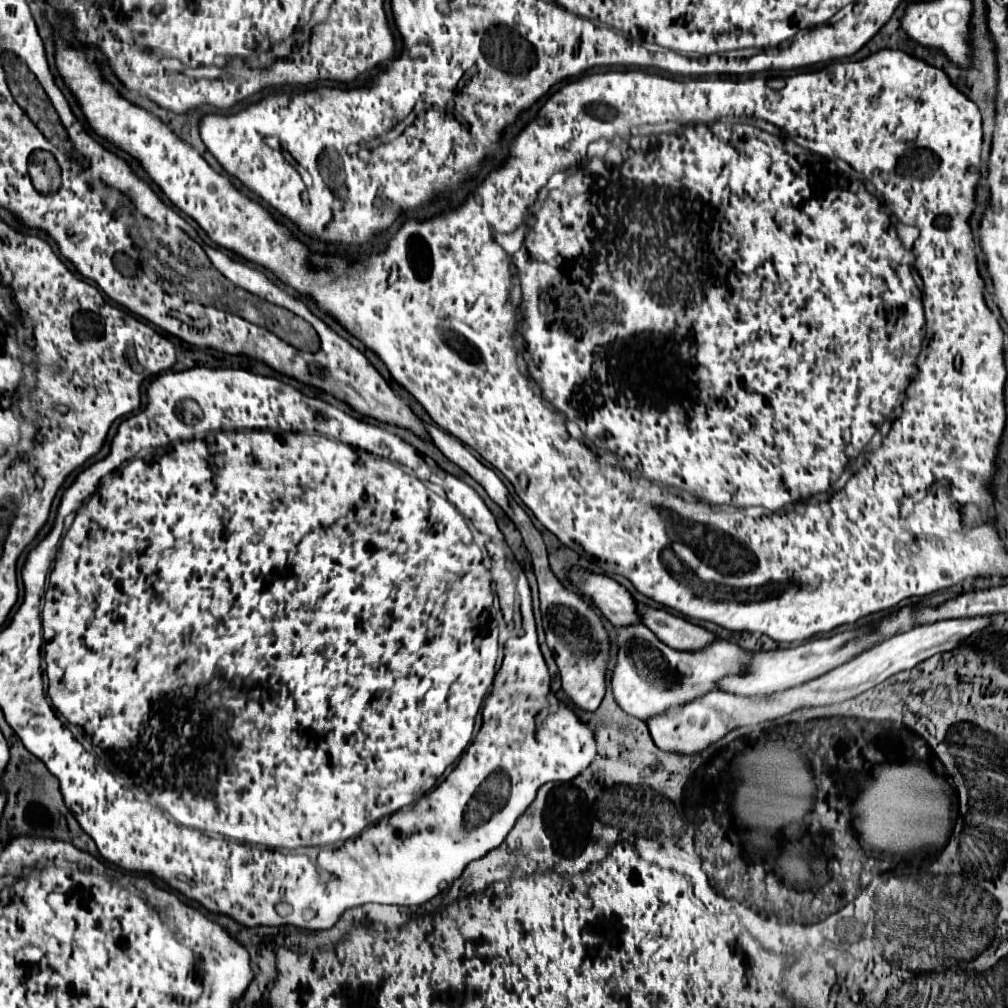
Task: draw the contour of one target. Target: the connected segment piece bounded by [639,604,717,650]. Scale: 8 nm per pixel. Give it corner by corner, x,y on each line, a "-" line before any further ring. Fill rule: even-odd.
639,604
639,610
645,626
653,630
653,634
657,634
661,642
673,646
675,650
701,650
705,642
713,642
713,638
717,638
713,632
705,630
703,626
691,624
689,620
675,616
667,610
647,608
645,604

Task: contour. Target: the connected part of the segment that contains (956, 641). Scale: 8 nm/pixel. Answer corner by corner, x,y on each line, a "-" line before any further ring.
977,616
977,618
959,618
959,620
941,620
933,624
921,624
915,626
911,632
895,634
893,638
885,638
885,642
879,642
877,646
871,646
865,650
865,654
857,654
857,658
837,666
837,670
829,670
829,674
823,674
821,678
813,678
801,686
783,690
781,694
769,694
761,698
745,698
737,694
729,694
723,690
709,692
681,708
667,710
665,714
659,714
657,718
649,720
649,732
657,748
663,752
673,754
699,754
705,748
709,748
713,742
721,740
731,730
737,730
741,726
753,726
759,722
775,720
781,716
787,716
795,710
803,708
817,708
817,706
833,706
843,700
855,698
863,694
865,690
881,684
889,676
895,676
903,670
911,670
919,662
931,658
933,654
951,652
957,646
961,646
971,634
987,628
991,624
991,618

